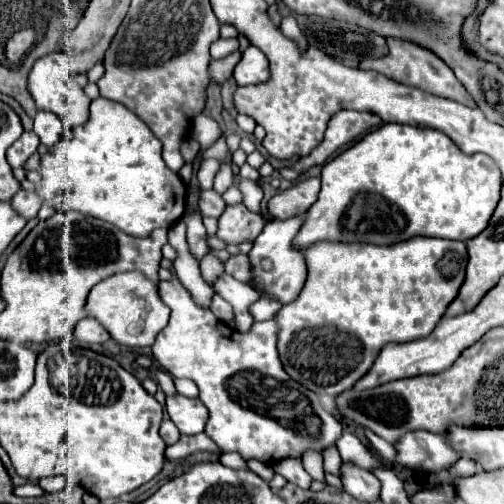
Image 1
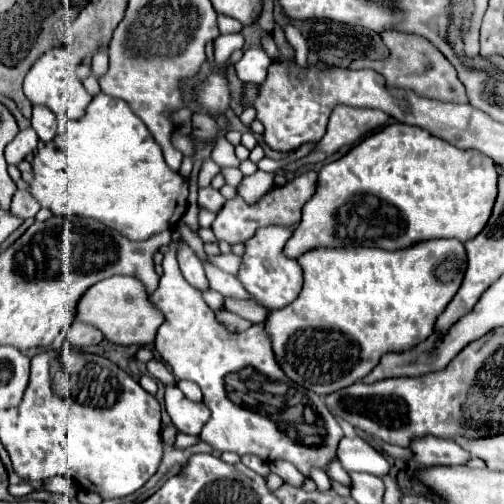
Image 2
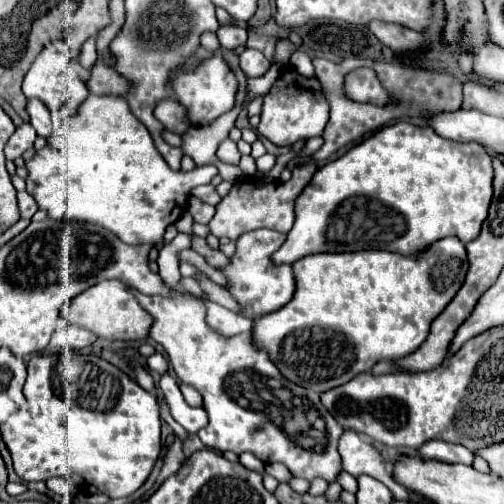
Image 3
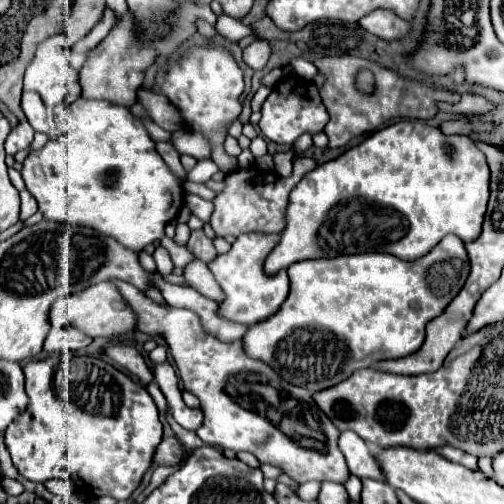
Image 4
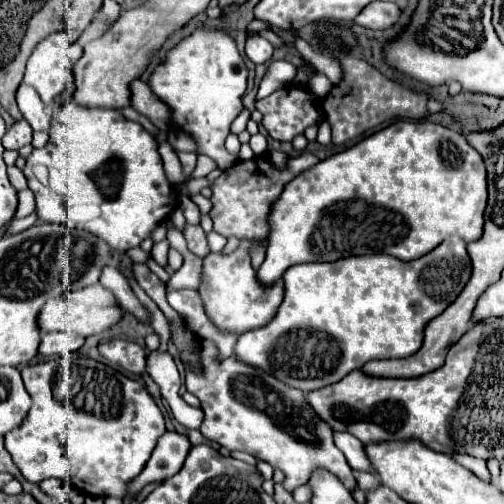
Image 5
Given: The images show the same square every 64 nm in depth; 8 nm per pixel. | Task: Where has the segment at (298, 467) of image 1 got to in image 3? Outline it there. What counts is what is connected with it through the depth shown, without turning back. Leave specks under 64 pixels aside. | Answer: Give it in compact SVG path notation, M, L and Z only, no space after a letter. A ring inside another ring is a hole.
M266 464L266 474L274 476L278 482L288 482L292 478L290 470L284 464Z

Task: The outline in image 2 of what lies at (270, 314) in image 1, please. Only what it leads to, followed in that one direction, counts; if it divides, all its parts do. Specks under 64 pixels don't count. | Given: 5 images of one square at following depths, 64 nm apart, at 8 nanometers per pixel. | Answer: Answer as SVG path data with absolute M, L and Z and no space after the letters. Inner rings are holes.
M224 298L224 308L228 308L230 312L244 316L252 322L264 322L264 316L268 316L268 310L256 302L250 300L234 300L234 298Z

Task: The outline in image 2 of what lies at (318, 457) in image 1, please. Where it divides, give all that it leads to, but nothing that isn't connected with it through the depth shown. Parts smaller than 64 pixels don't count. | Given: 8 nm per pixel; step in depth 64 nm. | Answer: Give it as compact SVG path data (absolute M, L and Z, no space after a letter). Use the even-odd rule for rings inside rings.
M314 468L314 470L310 472L310 478L316 482L316 488L318 488L320 492L330 490L330 478L328 478L328 474L326 474L326 472L322 472L322 470Z

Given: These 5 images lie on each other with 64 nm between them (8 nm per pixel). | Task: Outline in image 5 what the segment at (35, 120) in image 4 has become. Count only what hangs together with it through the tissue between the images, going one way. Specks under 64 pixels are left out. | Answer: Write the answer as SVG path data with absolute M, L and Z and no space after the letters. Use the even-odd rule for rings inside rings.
M22 82L16 88L16 102L18 102L22 116L34 130L48 130L50 128L50 118L46 114L46 106L40 100L40 96L36 96L36 90L32 90L28 84Z

